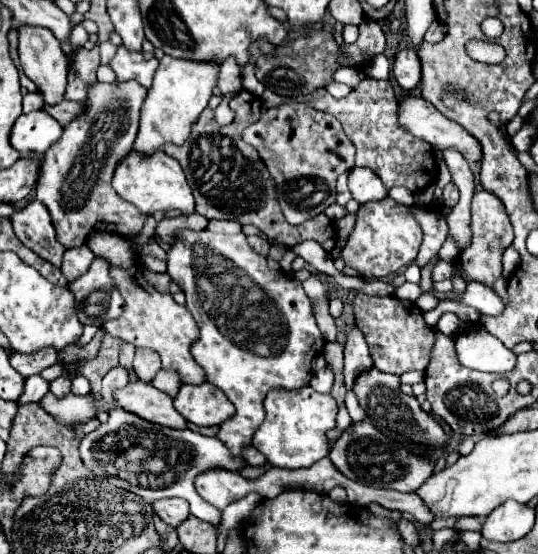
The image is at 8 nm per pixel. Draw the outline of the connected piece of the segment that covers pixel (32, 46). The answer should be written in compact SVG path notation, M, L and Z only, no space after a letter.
M20 24L16 26L18 30L18 54L20 54L20 64L26 76L30 76L36 84L40 94L44 96L46 104L60 104L64 100L64 86L66 86L66 76L68 76L68 58L60 48L60 42L54 38L54 34L48 28L42 26L30 26L30 24Z

